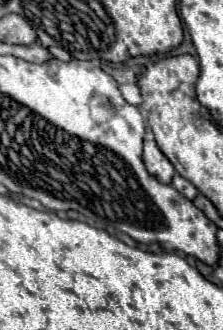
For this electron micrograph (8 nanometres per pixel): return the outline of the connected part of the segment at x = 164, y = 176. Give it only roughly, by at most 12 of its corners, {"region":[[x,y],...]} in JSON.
{"region":[[145,140],[143,162],[159,182],[171,184],[175,168],[155,140]]}

